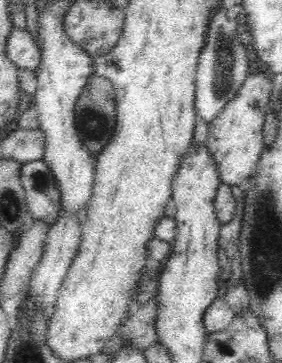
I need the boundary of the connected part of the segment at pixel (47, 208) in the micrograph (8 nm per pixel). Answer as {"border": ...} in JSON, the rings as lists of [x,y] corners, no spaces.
{"border":[[[42,159],[20,164],[20,180],[33,218],[52,225],[60,210],[60,191],[52,171]]]}

